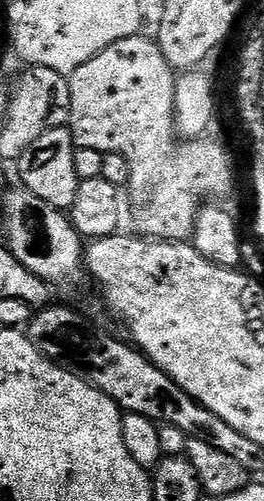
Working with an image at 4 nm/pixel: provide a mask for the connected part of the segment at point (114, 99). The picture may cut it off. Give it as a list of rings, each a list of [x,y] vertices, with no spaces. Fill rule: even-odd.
[[[138,33],[127,37],[123,41],[115,41],[115,45],[107,45],[107,49],[103,49],[95,57],[91,57],[91,61],[87,61],[83,65],[79,65],[70,75],[69,88],[71,89],[71,109],[69,110],[69,122],[67,124],[70,131],[73,132],[74,144],[78,147],[86,147],[87,149],[99,149],[103,152],[114,151],[117,154],[122,154],[127,159],[127,165],[130,166],[130,179],[127,186],[127,195],[133,198],[133,223],[136,234],[142,237],[151,239],[159,239],[162,241],[185,241],[194,234],[197,214],[201,211],[203,204],[206,201],[214,198],[211,193],[189,193],[189,175],[201,175],[203,167],[207,167],[207,163],[211,161],[211,157],[215,157],[215,149],[213,149],[213,141],[197,139],[193,142],[185,141],[182,145],[177,146],[179,136],[175,126],[175,89],[177,88],[178,76],[175,74],[173,66],[167,61],[167,57],[163,57],[161,46],[157,44],[156,38],[145,36],[145,33]],[[191,151],[193,157],[197,155],[197,161],[201,163],[191,163]]]

